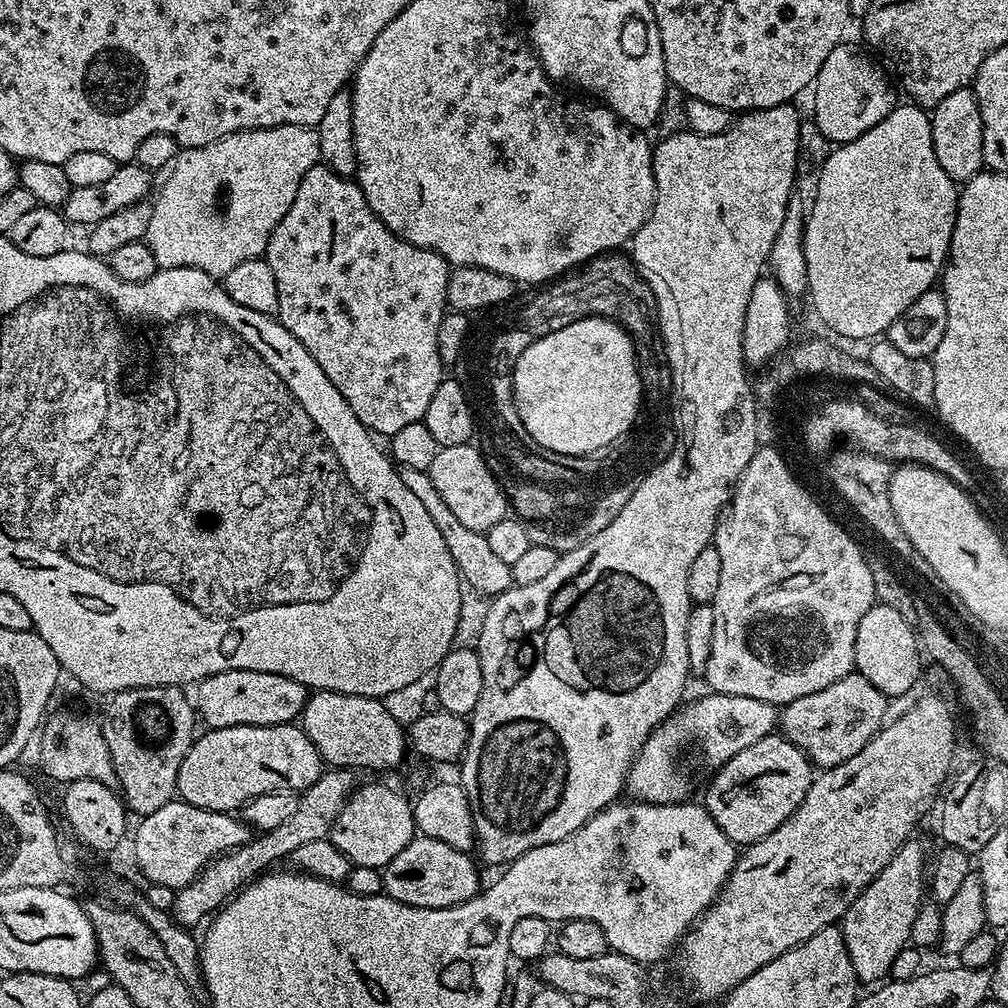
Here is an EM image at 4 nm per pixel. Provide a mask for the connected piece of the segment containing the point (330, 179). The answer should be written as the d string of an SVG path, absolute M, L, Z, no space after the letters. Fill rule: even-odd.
M323 162L306 170L306 174L302 178L302 186L298 186L298 194L294 194L294 203L290 205L290 210L286 210L286 218L282 218L282 222L278 222L278 226L274 226L274 234L270 234L266 259L270 271L274 273L274 282L278 285L276 316L280 324L286 326L286 330L290 330L290 334L294 334L294 338L298 338L298 342L302 342L302 346L306 346L310 358L314 358L314 362L318 362L318 366L322 366L322 374L326 374L326 378L330 378L330 382L334 382L338 394L342 394L342 398L346 398L346 402L350 406L350 410L354 410L358 422L365 424L369 432L373 434L381 432L384 438L391 438L394 434L398 434L398 430L403 430L406 426L421 423L426 414L426 406L430 406L430 398L434 398L434 390L438 390L441 380L446 376L446 366L440 361L440 351L438 350L438 326L442 322L448 302L446 294L450 271L448 261L434 250L419 248L395 236L376 217L374 210L370 210L360 185L356 183L355 179L334 174Z

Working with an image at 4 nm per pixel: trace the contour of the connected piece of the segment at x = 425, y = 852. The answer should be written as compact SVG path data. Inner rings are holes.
M417 835L384 869L384 891L390 898L419 908L449 908L458 906L481 891L477 861L467 852L454 850L438 838Z

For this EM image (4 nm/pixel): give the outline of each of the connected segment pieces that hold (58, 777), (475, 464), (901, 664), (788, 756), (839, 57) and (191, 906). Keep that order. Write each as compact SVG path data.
M54 712L43 721L38 738L38 760L43 772L61 784L80 780L100 781L108 788L121 784L117 771L113 769L103 727L82 714Z
M475 443L441 448L438 458L434 458L427 474L434 482L434 490L442 494L442 502L450 506L450 510L458 517L458 522L462 522L462 526L470 526L470 530L475 532L487 533L490 526L509 515L508 499L500 489L490 466L486 466L484 455Z
M879 602L873 604L870 610L866 610L862 622L858 622L854 658L855 671L866 677L874 686L878 686L880 693L889 698L906 695L920 676L922 659L918 654L912 624L898 614L898 610Z
M773 734L758 738L758 742L754 742L754 746L746 746L746 750L738 750L734 758L715 769L713 776L716 777L709 782L708 793L702 797L702 803L710 818L718 822L718 828L722 834L726 834L726 838L730 838L737 846L747 846L778 830L778 826L782 826L782 822L786 822L786 818L798 810L812 785L814 765L806 753L798 750L798 746L791 744L783 734Z
M848 43L836 44L812 83L812 91L814 90L812 120L825 138L837 145L853 141L866 130L872 129L893 111L898 102L894 96L895 85L892 86L878 68L879 63L875 59L869 60L863 45L860 47Z
M332 768L331 770L321 771L318 782L314 782L314 786L305 788L303 792L299 793L299 800L297 802L297 810L294 811L294 816L282 824L270 829L269 832L260 832L253 835L252 839L248 840L242 846L238 846L233 852L227 853L223 856L217 856L212 863L207 864L202 871L200 871L194 882L190 882L185 888L177 891L174 902L172 903L172 918L182 928L189 930L195 929L195 924L203 925L221 906L228 903L245 884L252 883L257 876L267 873L269 869L279 860L287 861L294 850L298 850L298 846L306 846L306 842L318 842L325 839L331 833L334 822L338 818L338 814L342 810L342 806L352 795L354 791L354 783L352 784L353 773L343 768Z

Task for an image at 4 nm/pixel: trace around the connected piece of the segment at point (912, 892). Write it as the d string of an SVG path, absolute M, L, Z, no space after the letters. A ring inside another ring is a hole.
M909 838L901 846L890 863L872 880L870 886L864 888L862 894L847 908L840 921L851 966L857 981L861 983L876 984L883 981L891 973L894 959L909 945L910 929L926 894L928 872L926 850L916 839Z

